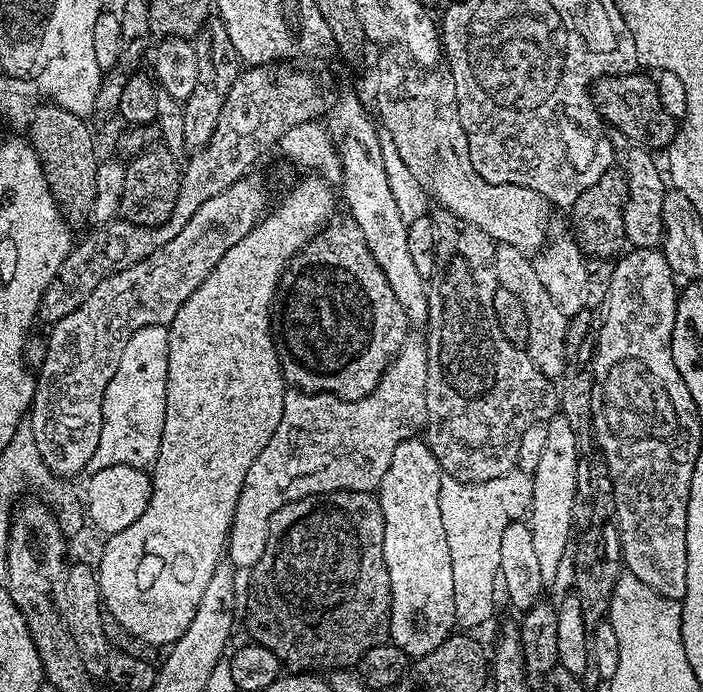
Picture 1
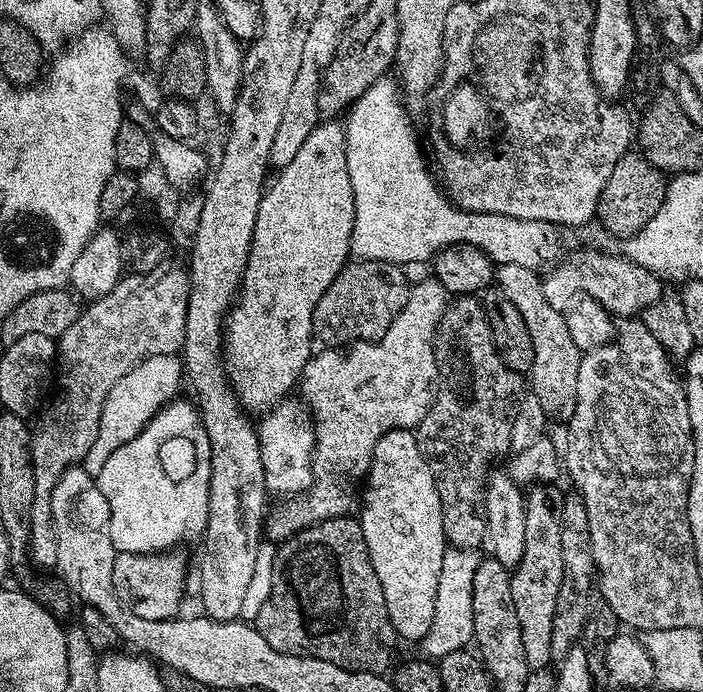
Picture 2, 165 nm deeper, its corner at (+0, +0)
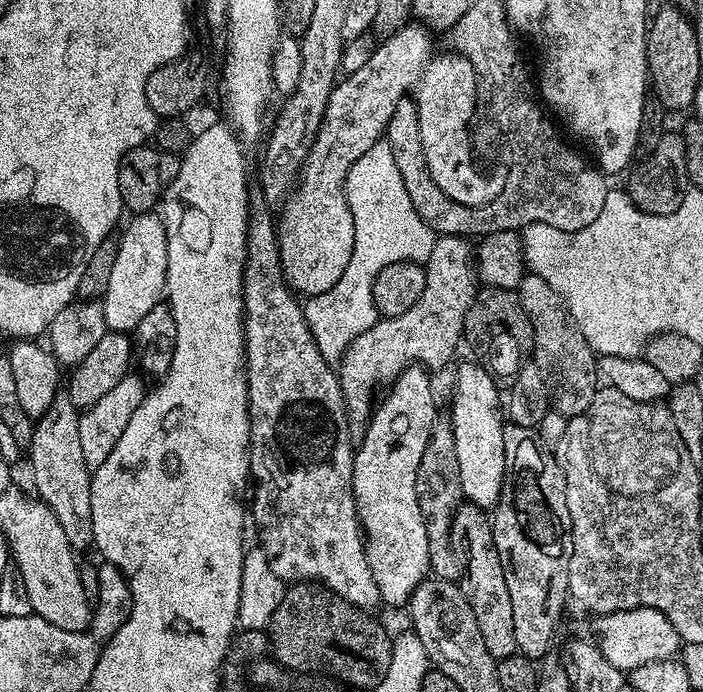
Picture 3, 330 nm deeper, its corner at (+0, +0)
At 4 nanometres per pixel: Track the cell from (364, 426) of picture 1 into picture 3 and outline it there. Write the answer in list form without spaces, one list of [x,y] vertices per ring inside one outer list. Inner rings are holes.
[[[441,235],[433,243],[430,258],[426,261],[424,270],[426,286],[422,289],[418,302],[414,302],[414,306],[410,306],[410,310],[406,310],[406,314],[377,319],[376,324],[370,326],[370,330],[358,334],[358,338],[354,338],[354,342],[350,342],[350,346],[338,361],[338,375],[344,403],[348,405],[348,422],[353,429],[363,429],[364,425],[368,423],[368,417],[371,416],[374,407],[372,395],[375,394],[379,384],[391,385],[392,381],[397,380],[407,368],[416,365],[435,370],[435,368],[446,367],[448,363],[451,365],[457,359],[457,357],[455,358],[456,347],[462,344],[466,310],[470,310],[472,299],[476,297],[478,291],[473,260],[473,245],[465,237]]]

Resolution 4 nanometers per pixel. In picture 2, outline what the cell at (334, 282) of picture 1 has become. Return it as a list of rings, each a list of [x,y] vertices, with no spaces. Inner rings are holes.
[[[356,258],[345,264],[330,290],[316,304],[312,319],[315,339],[324,346],[351,346],[361,340],[382,338],[410,295],[410,280],[404,277],[404,272],[401,265],[387,264],[384,260]]]

